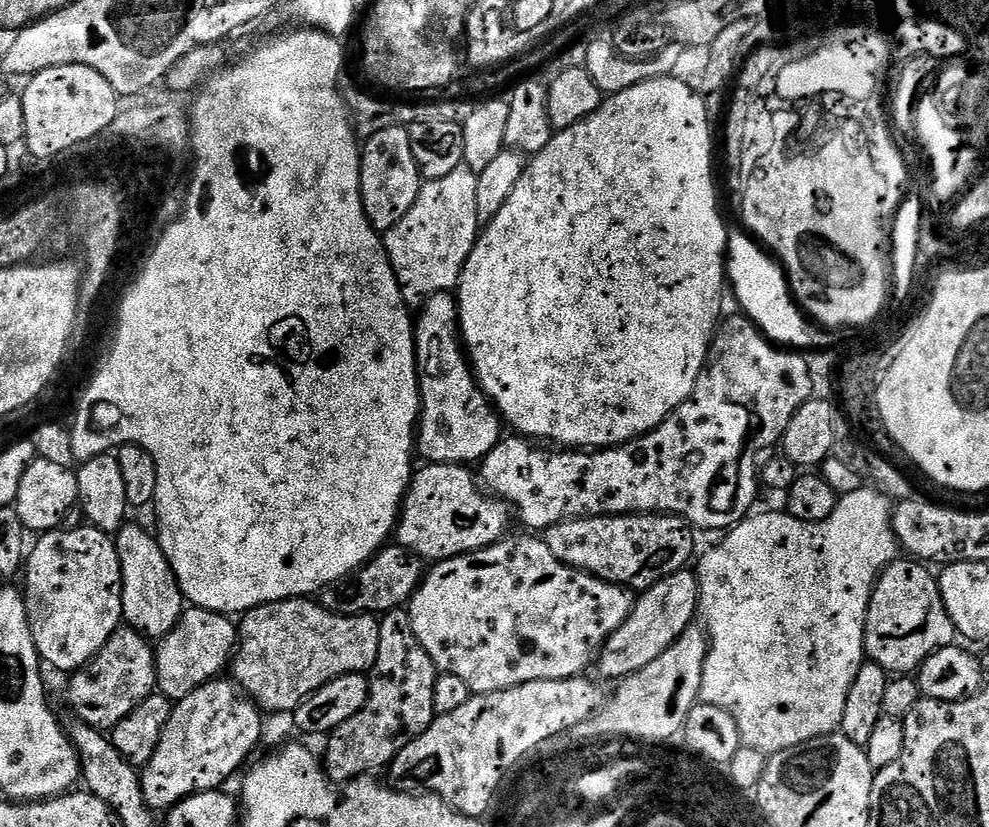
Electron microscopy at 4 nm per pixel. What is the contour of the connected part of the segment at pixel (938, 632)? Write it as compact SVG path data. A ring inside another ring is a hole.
M897 559L880 573L876 587L872 589L868 620L864 623L864 651L869 661L877 660L886 671L892 672L888 674L915 673L934 653L957 643L958 633L952 615L948 612L946 597L940 593L937 577L931 576L924 568L927 567L915 559Z

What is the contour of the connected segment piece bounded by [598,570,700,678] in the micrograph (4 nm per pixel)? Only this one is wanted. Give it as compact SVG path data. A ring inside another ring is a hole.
M692 570L675 572L659 580L635 601L628 620L623 624L601 651L598 665L605 677L617 678L638 671L661 656L676 640L689 631L696 607L700 604L700 580Z

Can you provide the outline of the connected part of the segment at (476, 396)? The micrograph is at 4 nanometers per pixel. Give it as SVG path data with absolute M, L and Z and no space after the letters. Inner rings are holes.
M443 292L431 296L419 313L418 322L436 331L440 339L436 348L441 352L440 372L425 375L420 381L419 455L421 452L428 464L475 465L500 443L502 420L492 401L480 391L469 361L461 353L461 357L456 353L458 340L454 333L458 328L458 317L455 295Z

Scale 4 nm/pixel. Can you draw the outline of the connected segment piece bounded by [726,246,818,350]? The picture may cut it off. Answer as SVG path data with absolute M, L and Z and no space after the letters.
M732 246L726 253L726 272L730 277L730 288L731 291L732 288L736 291L743 311L746 314L754 314L751 323L769 341L780 346L791 346L796 350L804 350L800 348L818 350L818 338L808 336L802 322L790 308L790 286L797 286L798 273L771 248L755 247L736 248L736 246Z

